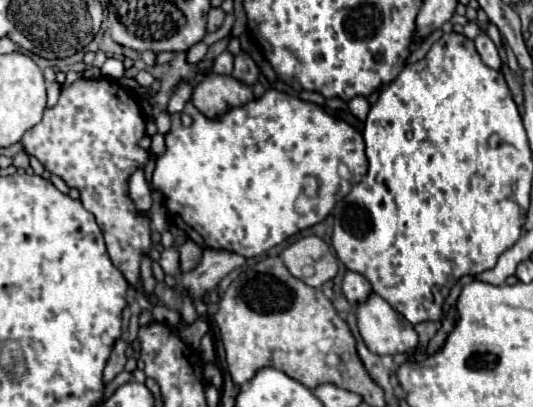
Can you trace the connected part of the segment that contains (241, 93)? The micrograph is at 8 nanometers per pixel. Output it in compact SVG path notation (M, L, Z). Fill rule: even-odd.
M208 71L206 77L196 85L192 103L206 117L216 117L228 107L248 103L252 97L252 87L248 87L246 83L240 83L230 75L216 75L214 71Z

